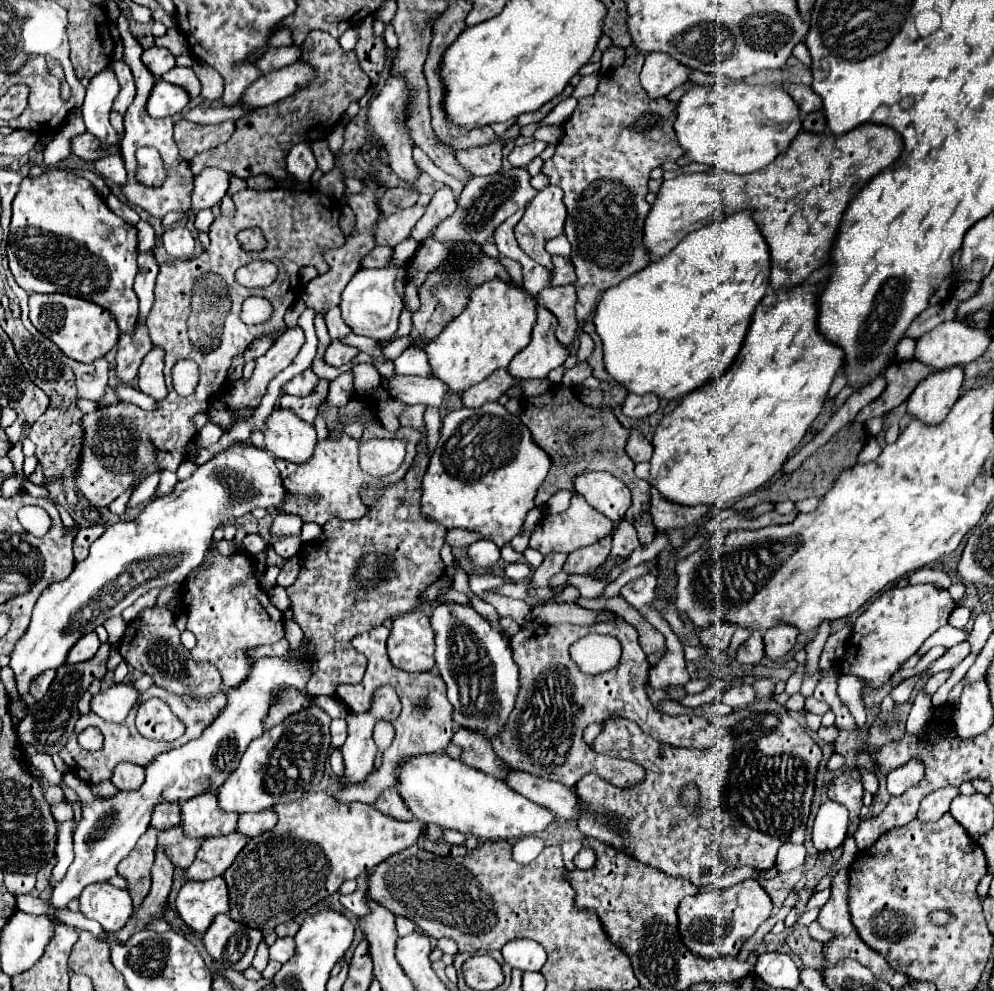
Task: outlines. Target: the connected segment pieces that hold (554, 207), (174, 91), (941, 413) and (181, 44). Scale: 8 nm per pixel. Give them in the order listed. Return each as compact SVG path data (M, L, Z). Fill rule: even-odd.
M547 185L531 199L525 215L515 227L515 237L523 253L527 253L533 261L547 267L549 271L553 263L545 251L545 243L563 233L565 215L567 211L563 207L563 191L555 185Z
M155 79L155 87L147 101L147 111L151 117L171 117L179 115L189 105L189 101L191 97L181 87L163 79Z
M961 365L933 371L911 393L911 397L907 401L907 411L913 417L923 419L925 423L931 423L931 425L943 421L959 397L961 383L963 383Z
M167 29L163 37L155 39L157 47L167 47L175 57L179 57L183 51L187 51L187 41L185 35L179 29Z

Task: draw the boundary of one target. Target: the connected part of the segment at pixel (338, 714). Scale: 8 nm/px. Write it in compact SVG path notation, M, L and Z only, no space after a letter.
M336 696L314 698L313 702L318 707L321 707L332 719L345 719L349 713L347 707Z

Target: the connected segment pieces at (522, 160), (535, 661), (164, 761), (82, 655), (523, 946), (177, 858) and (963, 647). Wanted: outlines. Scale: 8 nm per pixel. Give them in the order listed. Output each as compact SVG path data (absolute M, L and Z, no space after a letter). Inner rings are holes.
M533 141L529 145L521 145L521 147L515 147L511 153L509 153L509 161L513 167L523 167L523 165L529 165L533 157L537 157L543 149L547 147L547 143L543 141Z
M627 621L595 623L589 627L579 625L533 625L527 637L527 623L511 639L513 659L519 665L519 695L515 707L507 719L507 727L491 741L497 757L531 775L549 777L567 787L573 787L585 773L593 771L617 787L629 787L645 777L644 769L625 759L596 753L583 741L583 729L595 721L603 721L609 713L617 713L635 721L645 733L661 743L675 747L711 747L717 739L717 725L707 723L703 717L683 715L667 717L655 709L649 701L649 661L637 643L637 631ZM587 633L605 633L619 639L623 655L617 667L599 673L585 675L569 655L571 643Z
M303 637L299 647L289 649L289 653L283 657L257 659L251 665L247 679L243 679L239 687L227 691L227 707L203 731L201 737L159 755L159 759L155 759L155 765L147 765L147 777L139 791L121 791L109 799L93 797L89 803L83 803L83 817L73 833L75 861L67 869L65 879L53 887L49 899L57 911L67 909L73 899L79 899L83 887L97 881L109 881L117 875L119 861L133 851L139 837L149 827L151 813L157 801L187 801L199 791L217 789L229 777L229 773L239 765L239 759L245 753L247 745L263 733L263 719L267 717L273 691L295 687L299 693L306 693L307 683L313 673L313 657L309 647L311 641Z
M95 631L83 635L83 639L79 639L79 643L75 643L75 647L71 647L71 651L67 655L67 665L89 661L97 653L99 645L101 645L101 641Z
M515 939L507 943L501 953L507 965L521 971L541 971L547 959L543 947L531 939Z
M179 825L171 827L171 831L161 831L159 833L159 845L163 845L165 853L177 867L189 867L195 859L197 849L201 847L203 839L189 839L183 835L183 829Z
M959 643L951 649L947 649L947 653L943 657L939 657L931 667L929 667L929 673L937 673L937 671L943 671L943 669L953 669L957 667L967 655L969 655L969 643Z

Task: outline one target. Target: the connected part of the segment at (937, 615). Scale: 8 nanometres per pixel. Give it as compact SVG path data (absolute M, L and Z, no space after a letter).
M907 585L887 589L877 597L865 613L861 613L853 625L853 637L849 639L847 655L841 661L841 673L863 677L871 687L881 687L899 665L917 653L923 641L943 627L955 609L947 589L933 585Z

